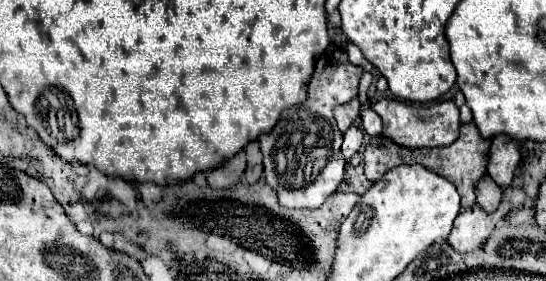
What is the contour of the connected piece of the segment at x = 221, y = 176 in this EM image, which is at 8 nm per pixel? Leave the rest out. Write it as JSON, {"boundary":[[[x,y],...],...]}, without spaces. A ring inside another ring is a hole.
{"boundary":[[[240,150],[230,160],[224,160],[220,166],[206,172],[206,180],[212,188],[230,188],[234,186],[246,170],[246,154]]]}

